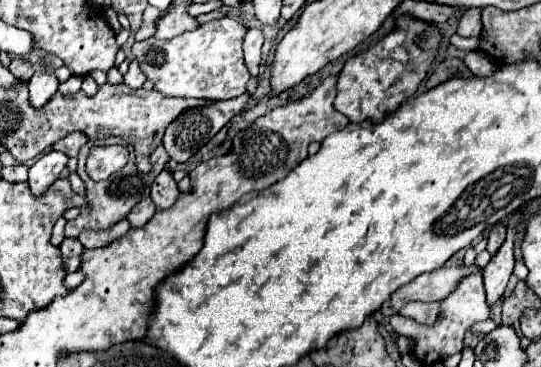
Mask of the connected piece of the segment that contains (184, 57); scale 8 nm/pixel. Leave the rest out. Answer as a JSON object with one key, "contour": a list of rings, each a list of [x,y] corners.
{"contour":[[[229,17],[201,23],[193,31],[185,31],[173,39],[145,39],[131,47],[131,57],[139,61],[141,71],[153,87],[165,97],[197,97],[197,99],[233,99],[247,91],[251,73],[243,59],[243,37],[247,27]]]}

